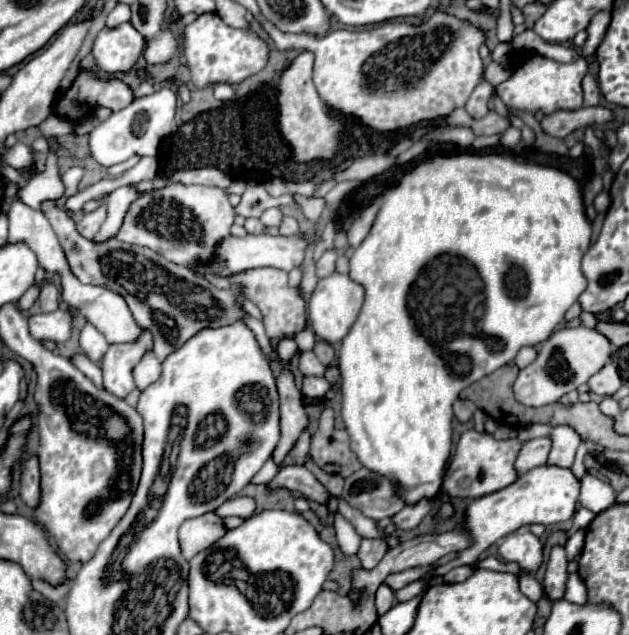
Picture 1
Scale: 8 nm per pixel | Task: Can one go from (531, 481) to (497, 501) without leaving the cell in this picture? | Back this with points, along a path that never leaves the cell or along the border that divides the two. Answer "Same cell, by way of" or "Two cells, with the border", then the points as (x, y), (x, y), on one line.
Same cell, by way of (496, 498)

